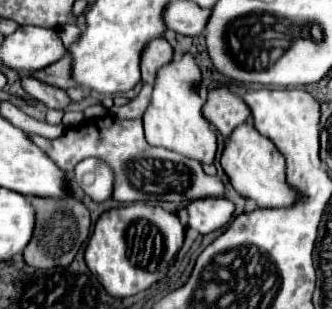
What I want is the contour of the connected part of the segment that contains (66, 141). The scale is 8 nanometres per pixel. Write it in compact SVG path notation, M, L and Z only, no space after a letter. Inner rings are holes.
M106 114L102 118L84 120L78 126L66 128L62 136L48 140L38 134L28 134L36 146L40 146L60 170L74 170L78 162L84 158L102 158L114 172L114 190L112 198L122 204L146 202L146 200L166 200L188 204L198 198L220 196L224 192L224 184L218 176L208 176L202 170L202 164L190 160L182 154L170 152L166 148L154 148L146 142L142 120L122 120L114 114Z

